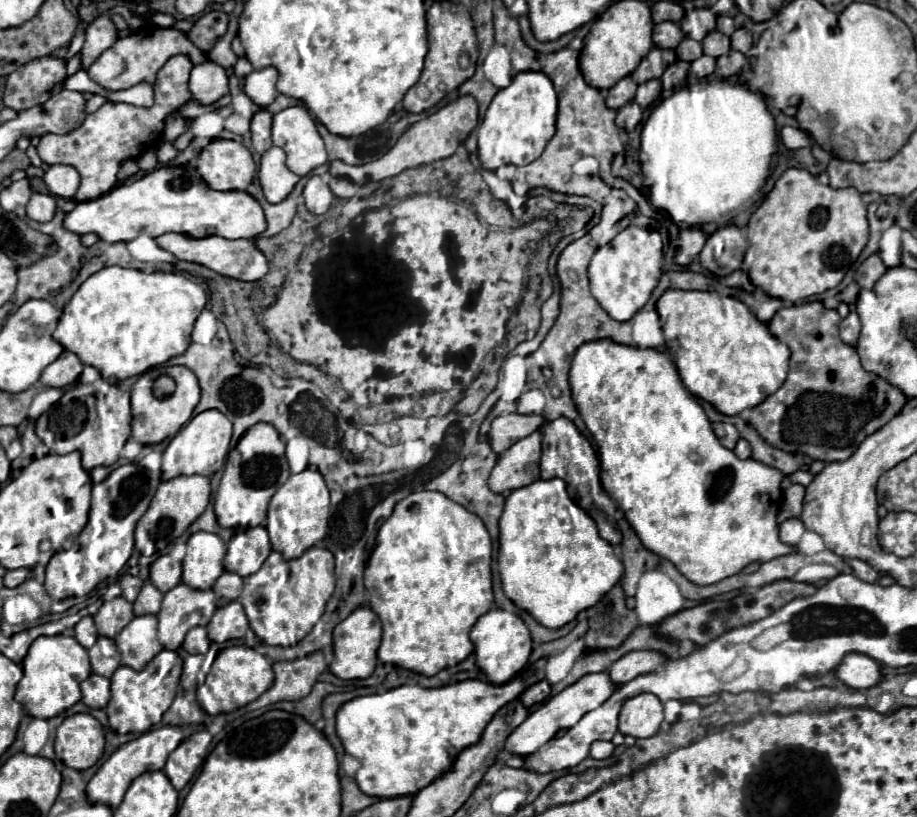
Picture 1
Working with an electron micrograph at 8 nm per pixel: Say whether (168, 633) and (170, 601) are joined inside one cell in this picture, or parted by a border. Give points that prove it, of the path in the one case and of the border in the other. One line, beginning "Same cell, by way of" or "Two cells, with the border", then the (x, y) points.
Same cell, by way of (165, 631)

